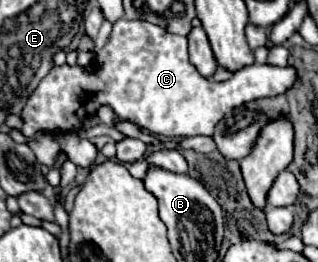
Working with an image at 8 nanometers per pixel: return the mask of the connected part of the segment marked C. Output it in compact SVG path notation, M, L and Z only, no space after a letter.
M118 20L112 28L110 40L102 50L96 50L96 70L88 72L90 68L80 66L54 66L50 74L38 84L34 94L28 98L24 110L22 110L22 134L34 136L36 132L52 132L52 134L64 134L64 132L76 132L80 130L84 118L90 118L96 114L96 110L102 104L108 104L122 120L130 120L138 126L144 126L152 130L154 134L164 134L170 138L186 138L186 136L212 136L214 126L220 122L224 114L228 114L232 108L258 100L264 96L278 96L284 94L296 80L296 70L290 66L278 68L270 64L252 64L232 74L226 82L212 82L208 78L202 78L198 70L188 60L188 46L186 38L178 34L170 34L164 28L144 22L144 20Z

